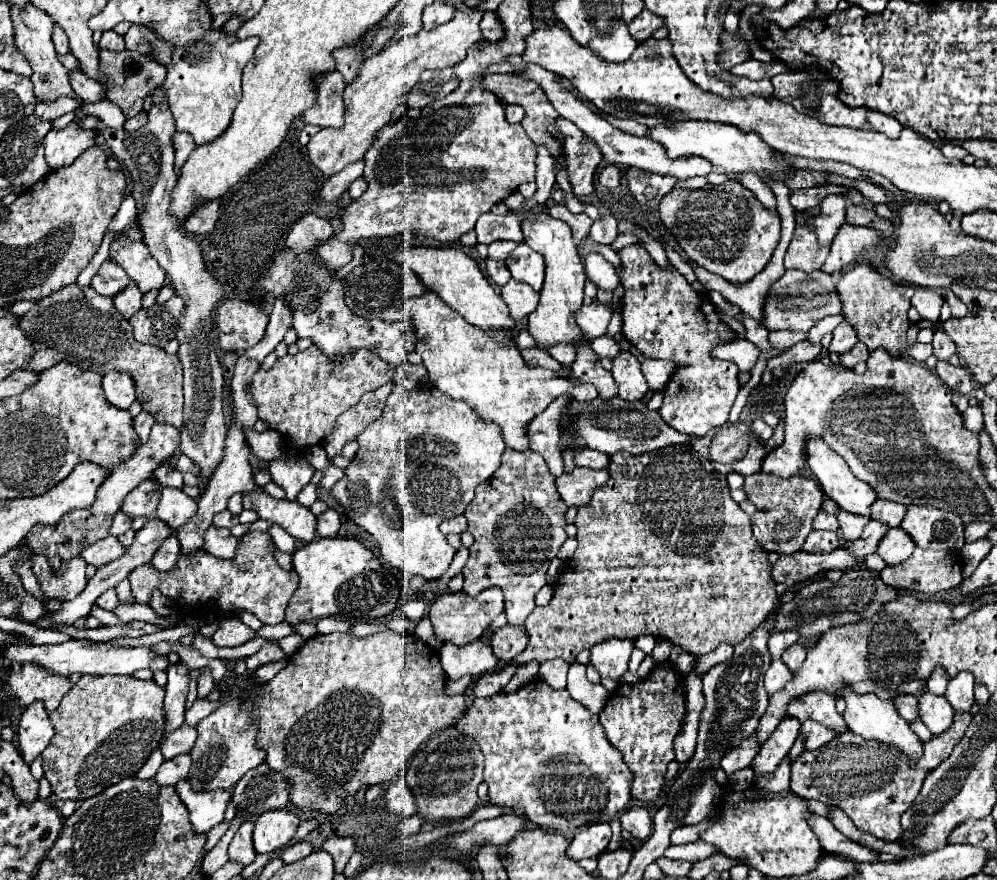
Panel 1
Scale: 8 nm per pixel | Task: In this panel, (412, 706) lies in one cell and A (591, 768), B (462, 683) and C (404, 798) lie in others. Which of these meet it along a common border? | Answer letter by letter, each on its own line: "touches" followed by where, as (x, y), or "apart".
A: touches (463, 713)
B: touches (451, 695)
C: touches (393, 779)

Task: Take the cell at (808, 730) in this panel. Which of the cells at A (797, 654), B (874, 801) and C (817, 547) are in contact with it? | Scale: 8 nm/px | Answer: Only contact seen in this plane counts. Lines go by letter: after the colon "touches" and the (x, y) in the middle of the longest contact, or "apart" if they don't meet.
A: apart
B: touches (821, 746)
C: apart

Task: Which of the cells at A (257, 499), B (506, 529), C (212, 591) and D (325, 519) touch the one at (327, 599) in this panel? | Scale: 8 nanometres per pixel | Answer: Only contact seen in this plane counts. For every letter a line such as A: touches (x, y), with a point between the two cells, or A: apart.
A: touches (309, 541)
B: apart
C: touches (292, 592)
D: touches (327, 537)

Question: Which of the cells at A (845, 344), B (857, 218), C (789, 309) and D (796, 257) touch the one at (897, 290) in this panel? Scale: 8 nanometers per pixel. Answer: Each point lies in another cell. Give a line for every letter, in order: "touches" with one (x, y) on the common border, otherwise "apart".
A: touches (852, 327)
B: apart
C: touches (839, 298)
D: apart

